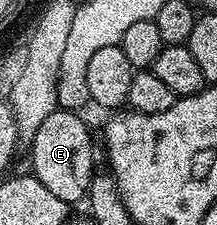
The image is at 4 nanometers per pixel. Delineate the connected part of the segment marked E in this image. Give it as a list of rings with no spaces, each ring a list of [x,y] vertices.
[[[58,110],[54,114],[50,114],[50,118],[46,118],[46,122],[42,122],[42,126],[38,126],[30,145],[30,151],[32,151],[31,175],[36,176],[38,182],[42,182],[42,186],[46,186],[46,190],[50,190],[50,194],[62,198],[62,202],[66,202],[69,206],[75,205],[75,200],[83,201],[87,197],[94,171],[92,136],[88,133],[88,128],[80,116],[83,115],[72,110]]]

